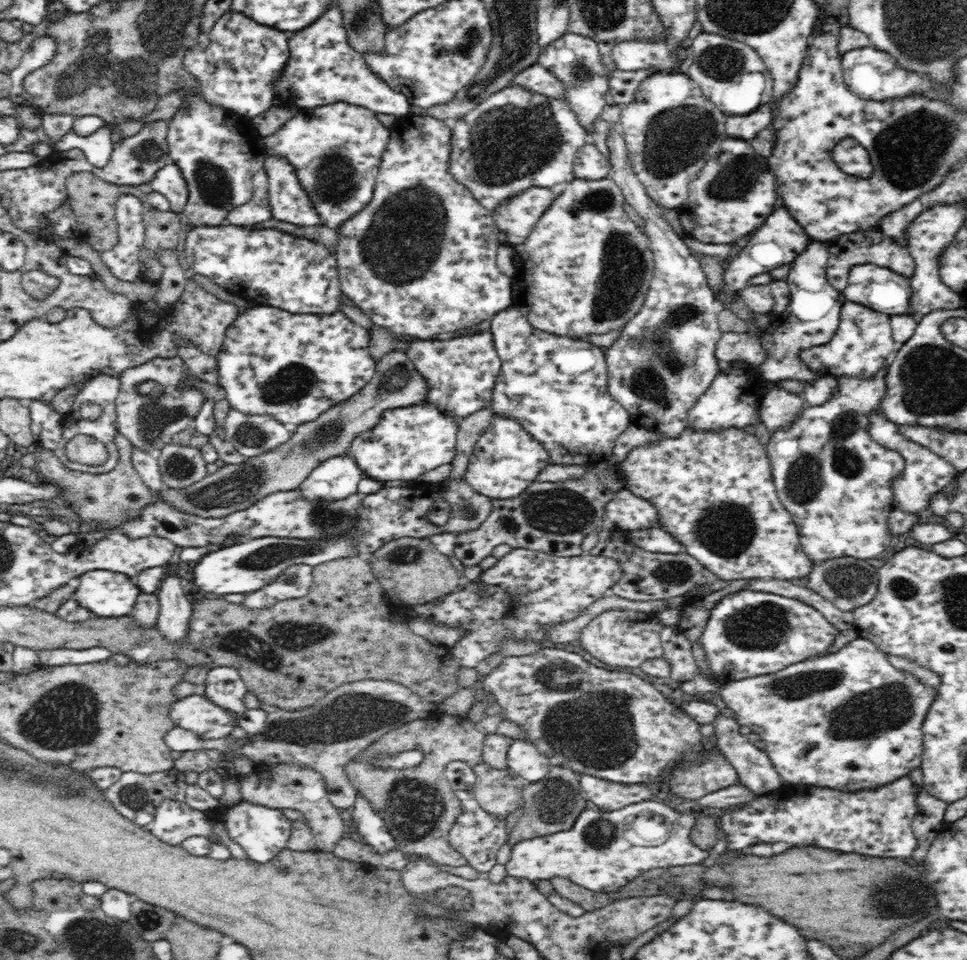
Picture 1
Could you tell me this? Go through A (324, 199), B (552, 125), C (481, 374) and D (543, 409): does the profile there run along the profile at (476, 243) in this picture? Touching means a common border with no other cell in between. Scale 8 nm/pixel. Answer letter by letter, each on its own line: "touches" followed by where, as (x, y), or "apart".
A: touches (374, 182)
B: touches (455, 177)
C: touches (427, 339)
D: touches (499, 311)

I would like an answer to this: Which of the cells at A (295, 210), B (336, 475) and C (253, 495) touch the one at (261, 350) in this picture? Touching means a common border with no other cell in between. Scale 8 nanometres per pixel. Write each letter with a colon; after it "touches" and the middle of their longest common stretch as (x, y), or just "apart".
A: apart
B: apart
C: touches (342, 399)

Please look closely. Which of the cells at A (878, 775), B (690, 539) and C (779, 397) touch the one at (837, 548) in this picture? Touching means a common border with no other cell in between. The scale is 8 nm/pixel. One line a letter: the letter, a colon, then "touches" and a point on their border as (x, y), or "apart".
A: apart
B: touches (784, 508)
C: touches (791, 420)

